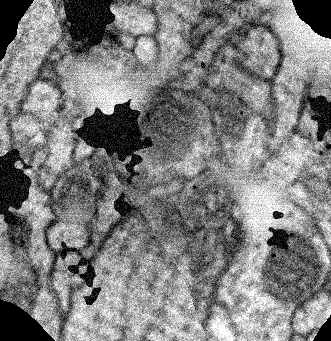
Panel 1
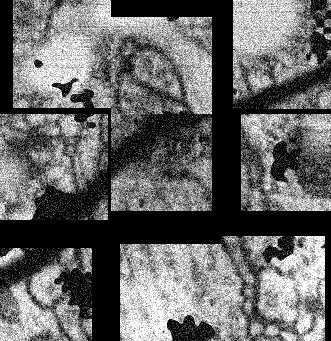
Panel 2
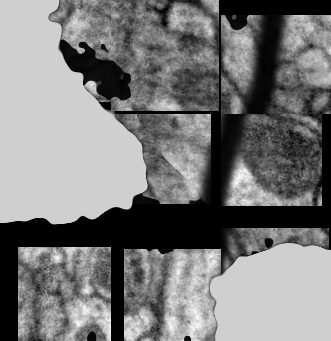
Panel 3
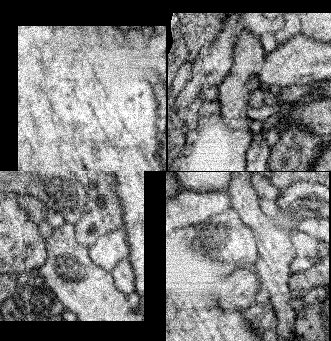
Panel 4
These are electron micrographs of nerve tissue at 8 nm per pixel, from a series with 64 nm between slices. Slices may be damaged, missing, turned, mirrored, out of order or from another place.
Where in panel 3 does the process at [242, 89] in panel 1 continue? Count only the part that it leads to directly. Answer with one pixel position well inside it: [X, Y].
[163, 55]

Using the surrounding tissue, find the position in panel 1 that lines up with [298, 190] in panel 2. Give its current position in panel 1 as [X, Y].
[259, 276]

